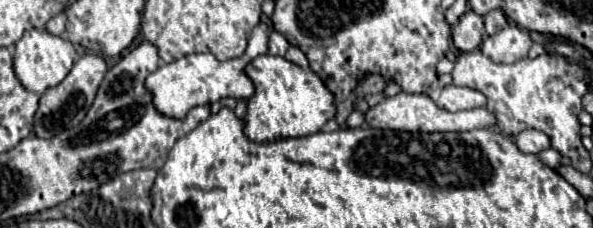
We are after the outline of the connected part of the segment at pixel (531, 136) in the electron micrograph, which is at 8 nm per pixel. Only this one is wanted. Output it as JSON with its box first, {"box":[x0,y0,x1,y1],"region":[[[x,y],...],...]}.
{"box":[515,130,551,154],"region":[[[523,130],[521,134],[515,136],[515,144],[519,146],[519,150],[529,152],[529,154],[539,154],[541,150],[551,146],[549,136],[539,130]]]}

